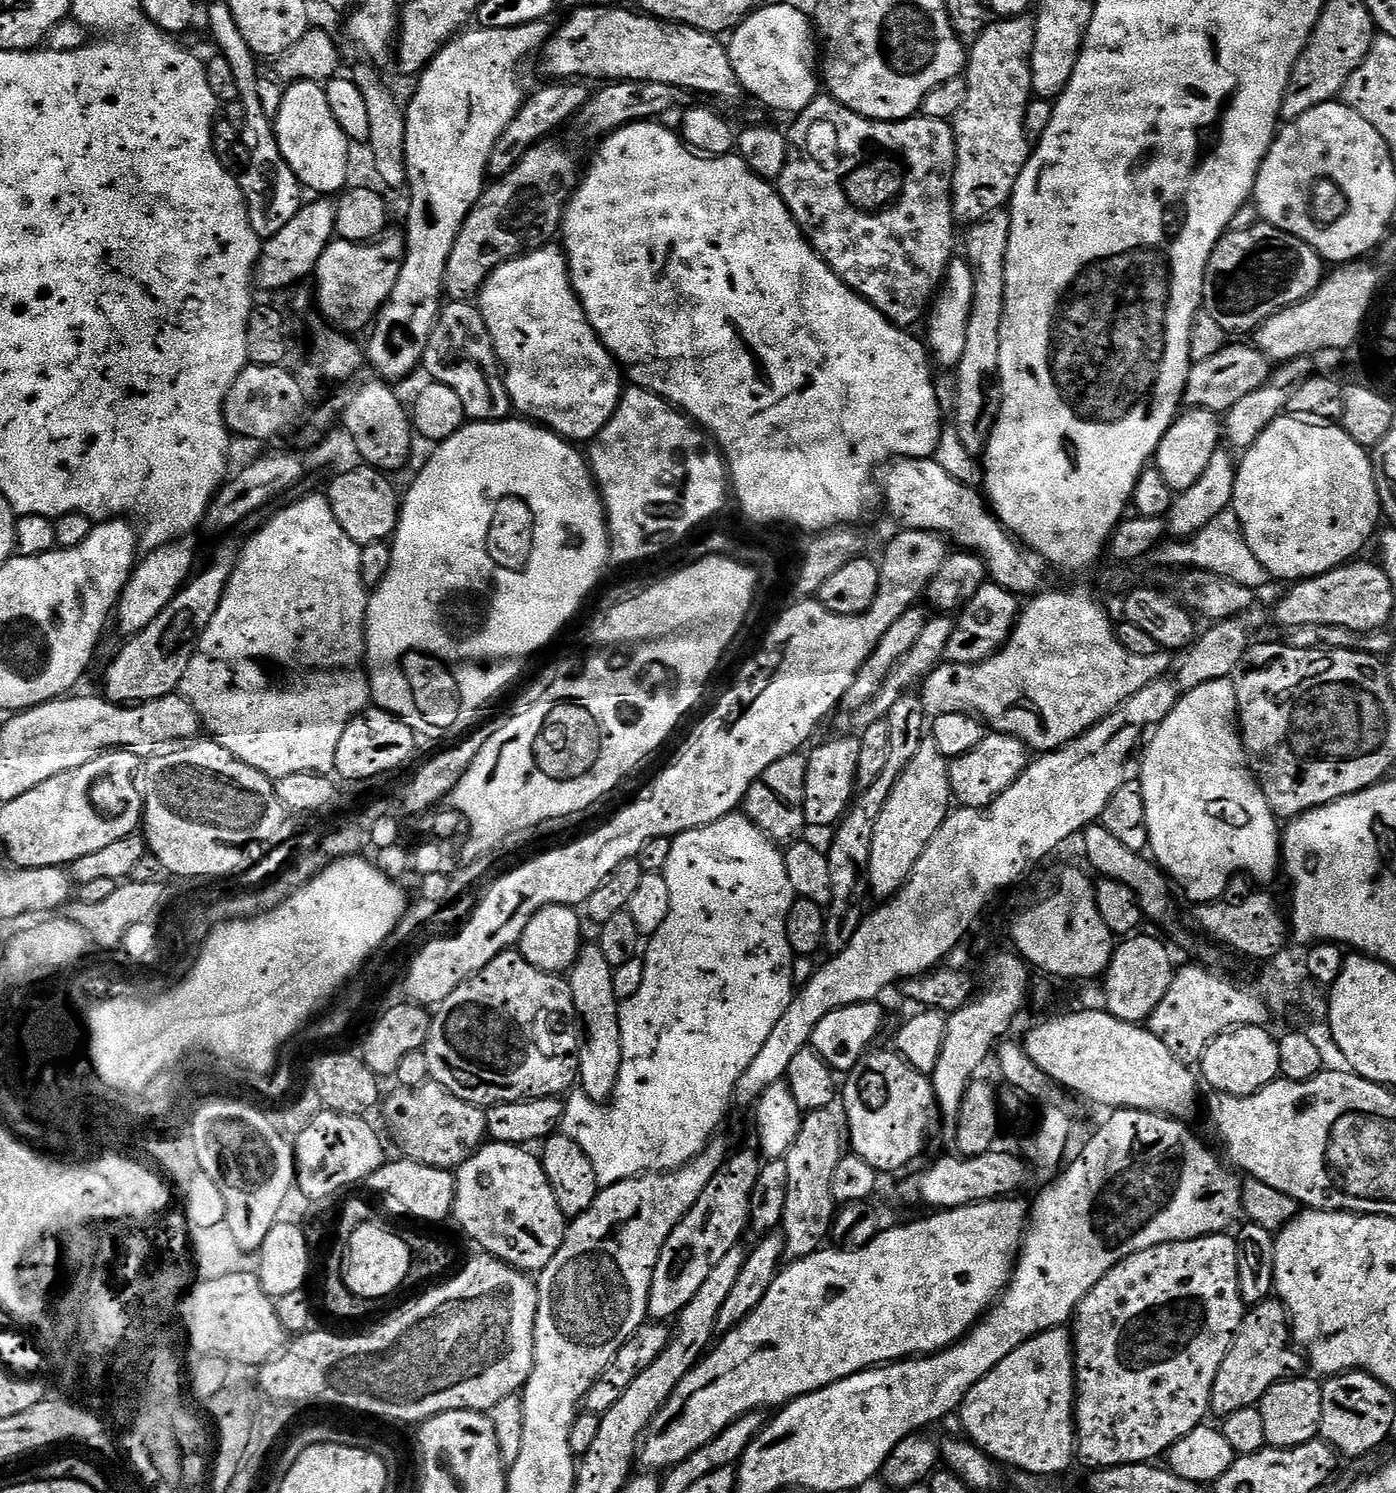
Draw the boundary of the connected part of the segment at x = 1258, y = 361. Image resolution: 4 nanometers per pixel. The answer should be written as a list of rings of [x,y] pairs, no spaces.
[[[1229,343],[1227,348],[1218,350],[1218,354],[1193,364],[1188,371],[1183,403],[1189,409],[1207,408],[1209,412],[1224,414],[1246,394],[1264,385],[1274,371],[1273,365],[1259,348],[1248,344]]]

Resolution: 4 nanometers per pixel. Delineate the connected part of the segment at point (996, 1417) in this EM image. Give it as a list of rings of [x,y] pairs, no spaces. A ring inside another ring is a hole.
[[[1067,1327],[1051,1328],[1042,1334],[1038,1334],[1034,1338],[1030,1338],[1022,1346],[1018,1346],[1018,1350],[1014,1350],[1014,1354],[1006,1354],[1006,1358],[1002,1358],[1002,1362],[998,1362],[998,1366],[994,1366],[994,1370],[990,1370],[990,1374],[986,1374],[986,1378],[982,1378],[982,1382],[978,1382],[978,1386],[974,1386],[974,1390],[970,1390],[966,1394],[964,1403],[958,1409],[958,1417],[964,1423],[967,1439],[975,1442],[984,1453],[991,1456],[993,1460],[1001,1465],[1009,1464],[1012,1468],[1021,1468],[1024,1472],[1029,1472],[1032,1476],[1056,1476],[1059,1472],[1064,1472],[1071,1466],[1072,1460],[1078,1456],[1078,1437],[1076,1435],[1076,1362],[1072,1350],[1072,1334]]]

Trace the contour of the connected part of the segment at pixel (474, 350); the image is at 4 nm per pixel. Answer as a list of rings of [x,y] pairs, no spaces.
[[[468,300],[445,303],[436,319],[434,330],[426,342],[422,361],[433,381],[450,386],[458,394],[469,421],[507,420],[513,411],[512,399],[506,390],[504,369],[492,345],[486,322],[479,307]]]

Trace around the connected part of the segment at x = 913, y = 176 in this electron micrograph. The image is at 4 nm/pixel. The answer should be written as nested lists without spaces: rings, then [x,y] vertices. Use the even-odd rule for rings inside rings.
[[[827,94],[817,95],[816,99],[812,101],[810,106],[806,106],[803,112],[799,113],[795,117],[796,120],[792,124],[792,129],[787,129],[786,135],[788,138],[788,161],[786,162],[786,166],[782,170],[782,174],[780,175],[780,179],[778,181],[778,191],[781,198],[784,199],[784,204],[790,210],[790,214],[793,218],[796,219],[796,224],[800,227],[800,231],[804,233],[805,236],[808,237],[808,242],[811,244],[812,249],[818,253],[818,255],[823,258],[827,262],[829,266],[834,270],[834,274],[838,274],[840,280],[849,284],[854,291],[856,291],[859,296],[863,296],[865,300],[869,300],[872,305],[874,305],[881,313],[886,317],[887,320],[891,320],[893,324],[896,324],[898,327],[903,328],[905,330],[911,329],[913,326],[911,324],[916,324],[925,319],[926,313],[930,308],[930,301],[935,297],[943,279],[944,273],[948,271],[948,265],[952,263],[954,259],[954,253],[952,253],[952,239],[956,236],[956,227],[958,227],[957,221],[954,219],[954,213],[952,211],[952,175],[954,174],[954,170],[956,169],[956,134],[952,130],[952,125],[947,120],[935,120],[934,118],[930,118],[929,116],[925,116],[923,114],[917,114],[915,116],[909,116],[907,120],[868,120],[864,116],[859,116],[854,110],[850,110],[844,104],[839,104],[837,100],[832,99],[831,96]],[[832,194],[844,194],[844,198],[846,198],[846,202],[850,204],[850,208],[856,212],[856,214],[862,214],[862,216],[872,216],[872,218],[876,218],[876,220],[880,220],[882,222],[882,246],[864,246],[864,244],[860,244],[860,242],[856,242],[858,238],[852,238],[854,242],[850,242],[850,236],[848,236],[848,242],[844,242],[844,238],[842,238],[842,232],[840,234],[834,234],[832,232],[832,218],[828,216],[826,218],[826,214],[830,214],[830,212],[834,212],[832,210]]]

